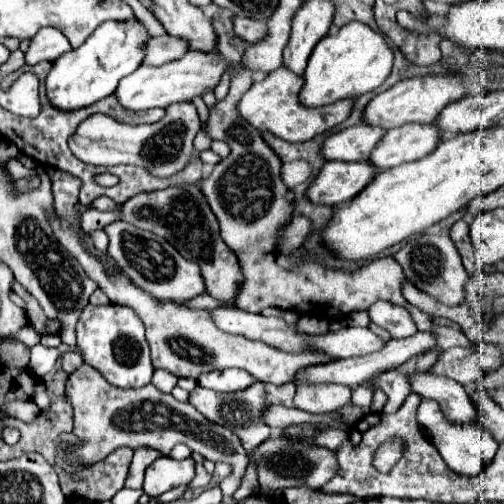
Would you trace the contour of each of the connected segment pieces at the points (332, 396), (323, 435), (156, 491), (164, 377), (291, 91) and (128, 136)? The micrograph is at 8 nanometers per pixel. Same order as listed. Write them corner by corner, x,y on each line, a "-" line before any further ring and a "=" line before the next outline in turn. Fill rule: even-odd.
312,384
312,386
298,386
294,396
294,408
306,410
310,414
324,414
334,412
350,402
352,390
340,384
=
326,428
326,430
322,430
322,432
316,432
316,434
314,434
314,436
316,436
314,440
316,440
316,444
334,451
348,438
348,434
348,431
=
162,456
154,460
144,478
144,492
150,498
156,498
172,488
186,486
194,478
194,460
184,458
184,460
174,460
168,456
=
156,370
152,376
152,384
160,390
160,392
172,392
172,388
176,386
178,378
166,370
=
280,66
278,70
270,72
262,82
252,84
252,88
238,102
238,114
260,132
272,132
286,142
306,142
348,118
352,110
352,100
340,100
338,104
328,104
326,108
302,108
302,104
298,102
300,88
302,76
294,76
288,68
=
182,102
166,108
166,116
160,122
140,124
140,126
120,124
110,116
94,114
78,126
78,130
70,136
68,144
74,156
86,164
94,164
94,166
134,164
146,168
152,176
170,178
192,162
196,154
192,142
198,130
200,130
200,118
194,104

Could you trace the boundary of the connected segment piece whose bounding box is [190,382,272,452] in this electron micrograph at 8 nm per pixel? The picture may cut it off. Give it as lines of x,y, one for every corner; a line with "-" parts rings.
254,382
250,388
242,390
242,392
234,392
234,394
224,394
224,392
212,392
208,388
196,388
194,392
190,392
190,404
202,412
210,422
216,422
220,426
230,428
234,434
238,434
244,450
252,450
258,444
262,444
266,438
270,438
272,430
270,426
264,422
264,412
270,406
268,398
266,398
266,390
262,382

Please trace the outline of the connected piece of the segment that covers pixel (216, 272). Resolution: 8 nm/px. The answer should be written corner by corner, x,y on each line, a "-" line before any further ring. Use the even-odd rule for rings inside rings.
184,184
184,186
170,186
166,190
154,190
154,192
142,192
132,196
122,210
116,208
114,212
100,212
100,210
86,210
80,216
80,226
84,232
94,232
98,228
104,228
106,224
114,220
126,220
128,224
150,230
162,238
166,238
186,260
194,260
200,266
206,290
212,298
218,298
220,302
228,302
236,296
238,284
242,284
242,274
238,260
234,252
222,242
220,238
220,226
206,204
206,196
198,188
198,184

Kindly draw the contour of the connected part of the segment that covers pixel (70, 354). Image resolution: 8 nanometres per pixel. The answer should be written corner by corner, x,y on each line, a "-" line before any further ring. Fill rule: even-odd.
68,350
66,354
62,354
62,368
68,372
68,374
72,374
80,364
82,364
82,356
78,354
78,352
74,352
74,350

